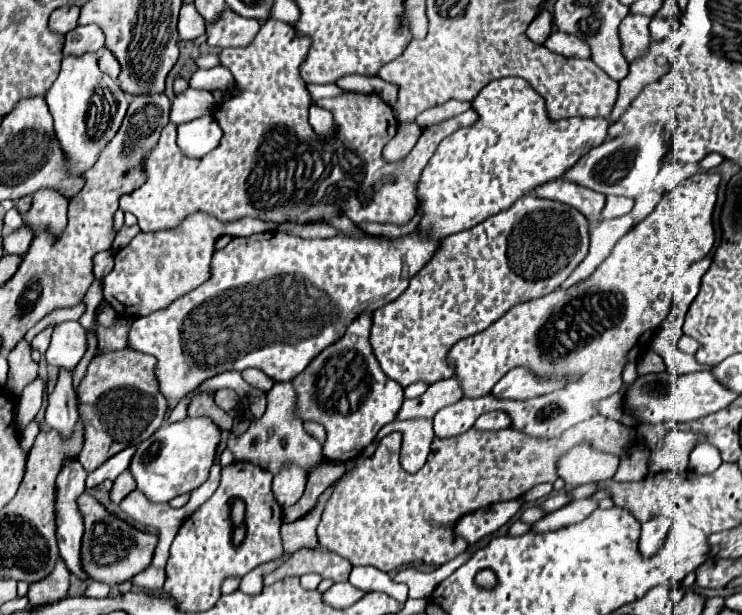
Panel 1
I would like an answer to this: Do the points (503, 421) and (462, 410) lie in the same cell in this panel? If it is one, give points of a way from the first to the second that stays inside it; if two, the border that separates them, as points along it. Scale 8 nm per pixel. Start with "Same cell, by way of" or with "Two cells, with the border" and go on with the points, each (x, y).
Two cells, with the border (473, 428), (476, 419), (480, 415), (495, 410), (502, 410), (509, 415), (511, 419), (510, 426)

